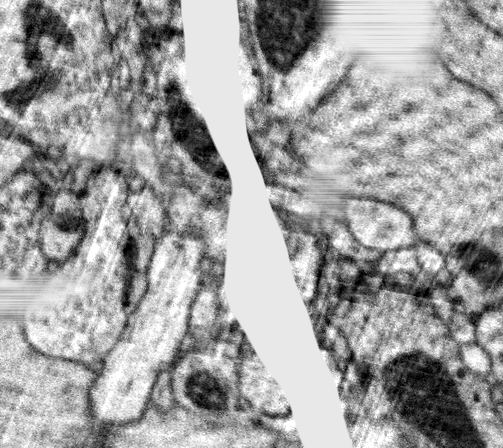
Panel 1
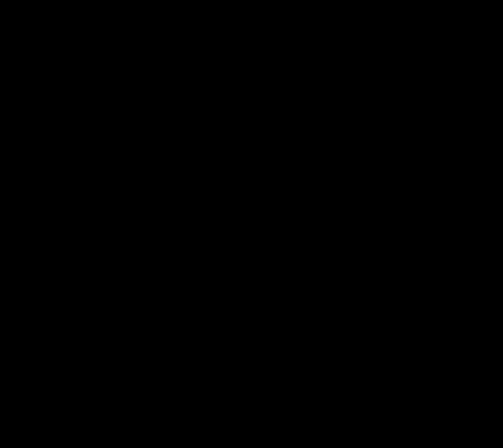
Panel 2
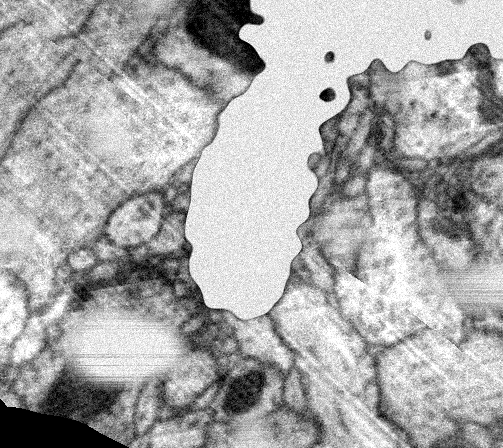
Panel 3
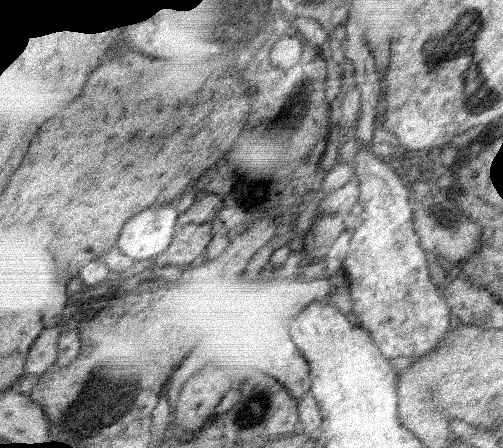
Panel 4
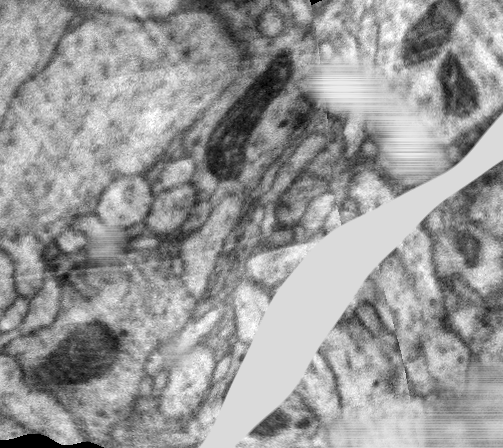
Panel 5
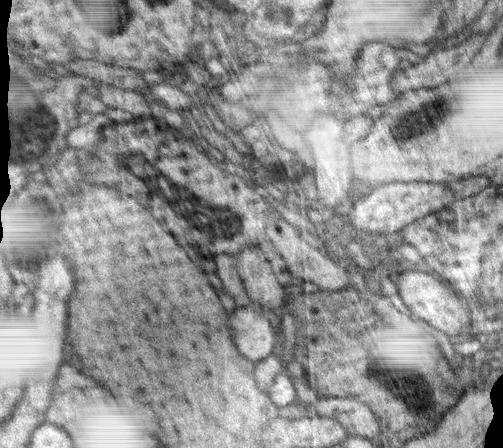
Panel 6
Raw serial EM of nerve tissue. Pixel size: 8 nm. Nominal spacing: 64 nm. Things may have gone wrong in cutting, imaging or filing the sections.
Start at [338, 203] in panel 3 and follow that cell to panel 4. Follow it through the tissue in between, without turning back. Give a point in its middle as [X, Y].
[339, 203]

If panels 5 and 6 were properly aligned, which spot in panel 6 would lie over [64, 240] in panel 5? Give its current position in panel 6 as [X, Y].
[279, 395]

